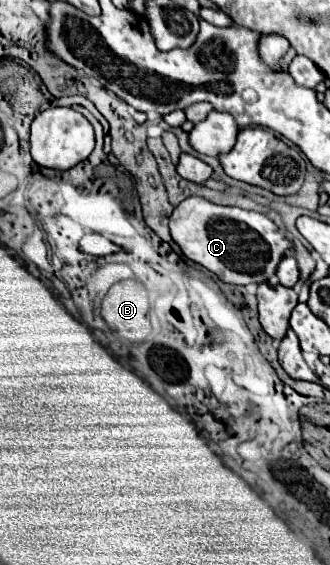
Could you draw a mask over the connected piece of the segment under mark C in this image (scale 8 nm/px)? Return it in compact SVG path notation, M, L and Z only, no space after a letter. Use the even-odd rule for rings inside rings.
M203 197L181 201L169 217L169 227L173 241L187 259L203 265L223 283L231 285L269 281L275 275L279 261L293 249L293 243L269 217L239 207L219 207Z

